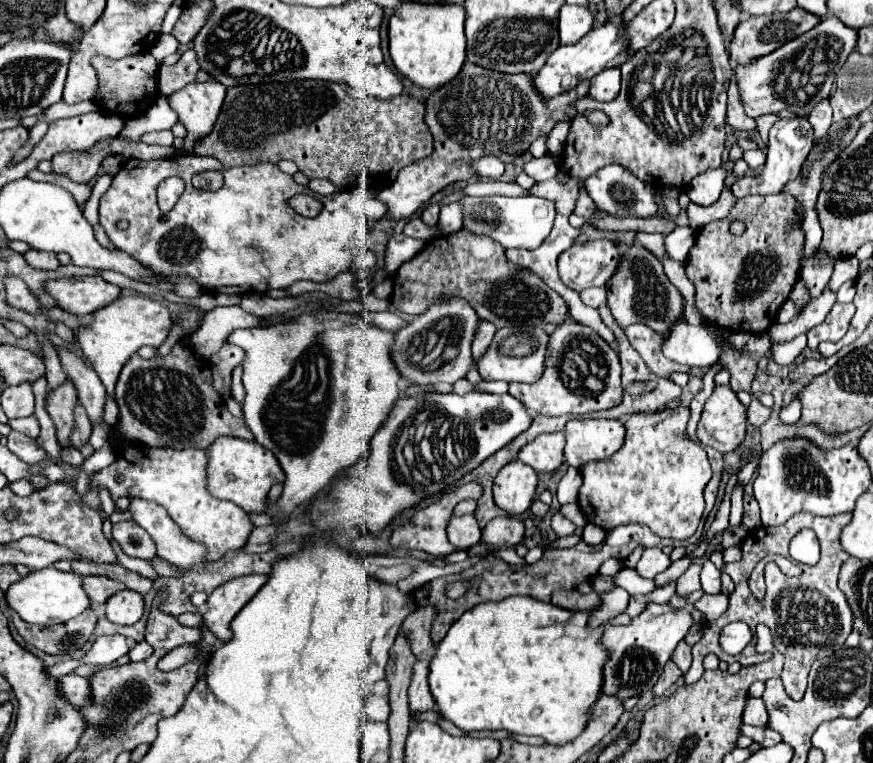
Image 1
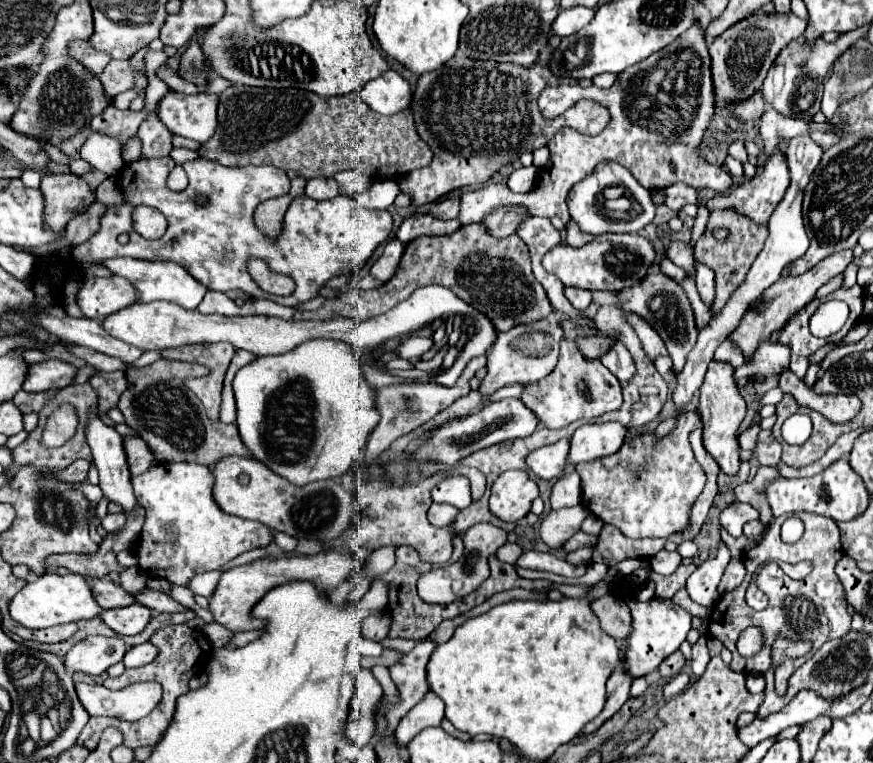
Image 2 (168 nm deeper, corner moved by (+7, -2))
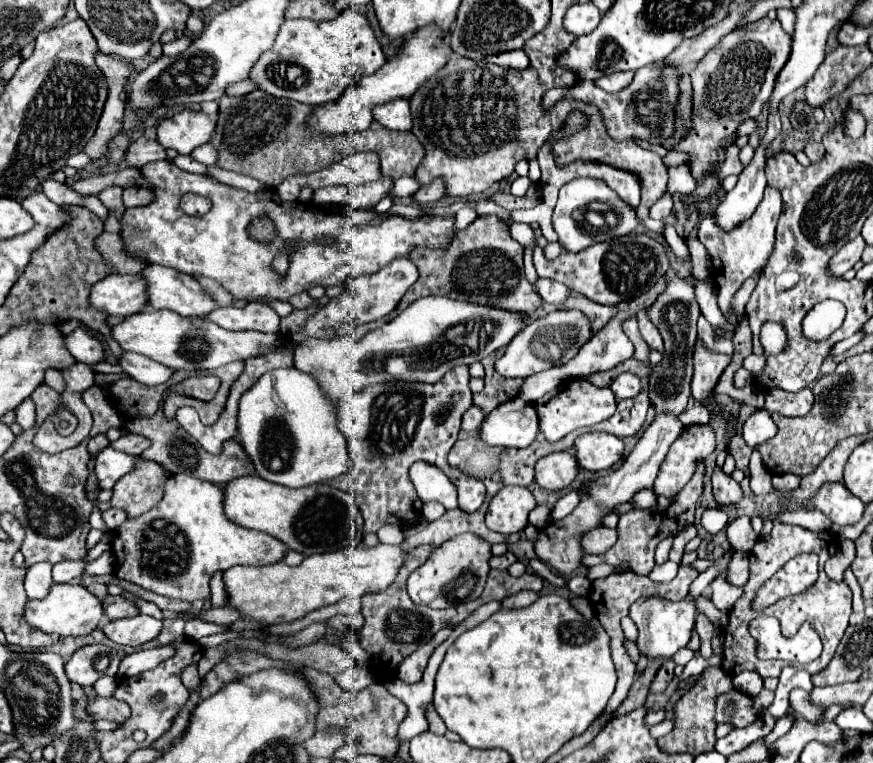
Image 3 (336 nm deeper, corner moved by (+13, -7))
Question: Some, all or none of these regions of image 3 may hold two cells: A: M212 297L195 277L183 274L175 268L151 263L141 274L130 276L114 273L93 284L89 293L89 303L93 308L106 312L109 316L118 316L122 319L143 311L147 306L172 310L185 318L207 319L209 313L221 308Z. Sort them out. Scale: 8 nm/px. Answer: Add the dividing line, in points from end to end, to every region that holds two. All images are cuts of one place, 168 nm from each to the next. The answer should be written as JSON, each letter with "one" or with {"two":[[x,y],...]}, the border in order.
{"A":{"two":[[140,275],[146,283],[145,293],[148,305]]}}

